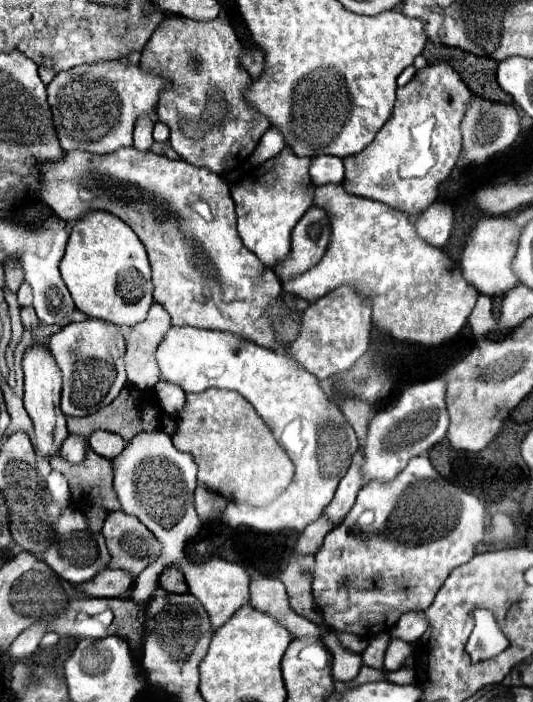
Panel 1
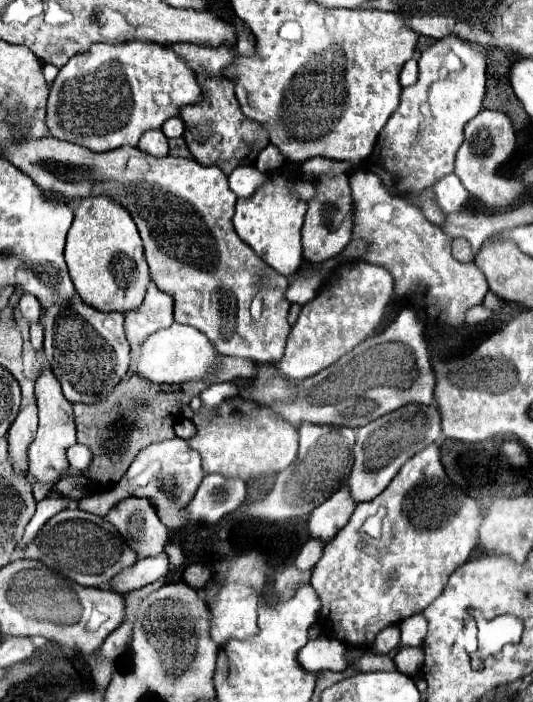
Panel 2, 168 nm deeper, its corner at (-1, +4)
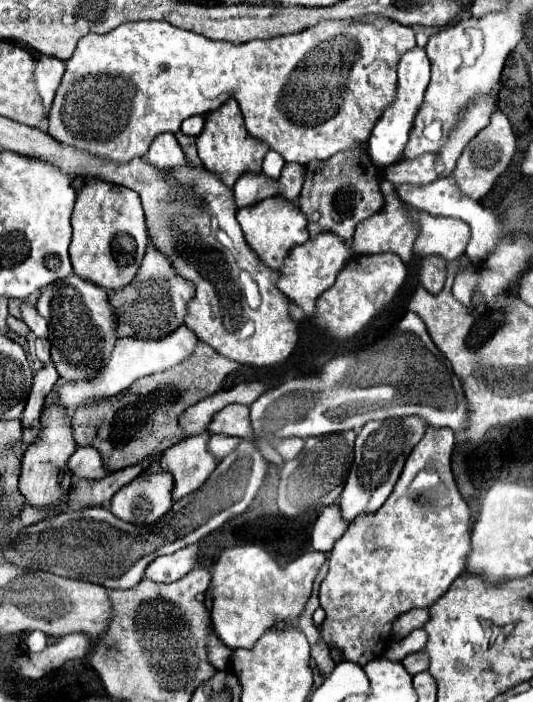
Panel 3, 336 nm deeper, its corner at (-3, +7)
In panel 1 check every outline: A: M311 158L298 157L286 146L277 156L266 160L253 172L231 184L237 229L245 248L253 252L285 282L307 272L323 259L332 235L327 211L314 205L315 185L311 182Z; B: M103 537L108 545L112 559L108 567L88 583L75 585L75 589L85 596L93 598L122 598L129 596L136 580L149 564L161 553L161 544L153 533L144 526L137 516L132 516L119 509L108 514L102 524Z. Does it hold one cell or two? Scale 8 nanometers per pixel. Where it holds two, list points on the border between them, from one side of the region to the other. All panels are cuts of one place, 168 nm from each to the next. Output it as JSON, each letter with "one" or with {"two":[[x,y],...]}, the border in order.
{"A":{"two":[[314,205],[292,227],[290,252],[274,269]]},"B":{"two":[[108,567],[128,570],[135,577]]}}

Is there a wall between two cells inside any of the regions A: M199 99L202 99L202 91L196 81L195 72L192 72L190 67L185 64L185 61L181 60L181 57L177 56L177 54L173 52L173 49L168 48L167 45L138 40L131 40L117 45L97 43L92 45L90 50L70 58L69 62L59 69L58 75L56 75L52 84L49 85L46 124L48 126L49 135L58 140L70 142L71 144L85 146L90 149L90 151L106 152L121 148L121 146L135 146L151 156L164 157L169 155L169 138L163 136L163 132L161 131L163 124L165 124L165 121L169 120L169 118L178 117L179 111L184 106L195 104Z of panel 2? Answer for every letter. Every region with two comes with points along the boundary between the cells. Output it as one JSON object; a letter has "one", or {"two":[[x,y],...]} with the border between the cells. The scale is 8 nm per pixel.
{"A":{"two":[[160,129],[148,129],[139,138],[137,146]]}}

